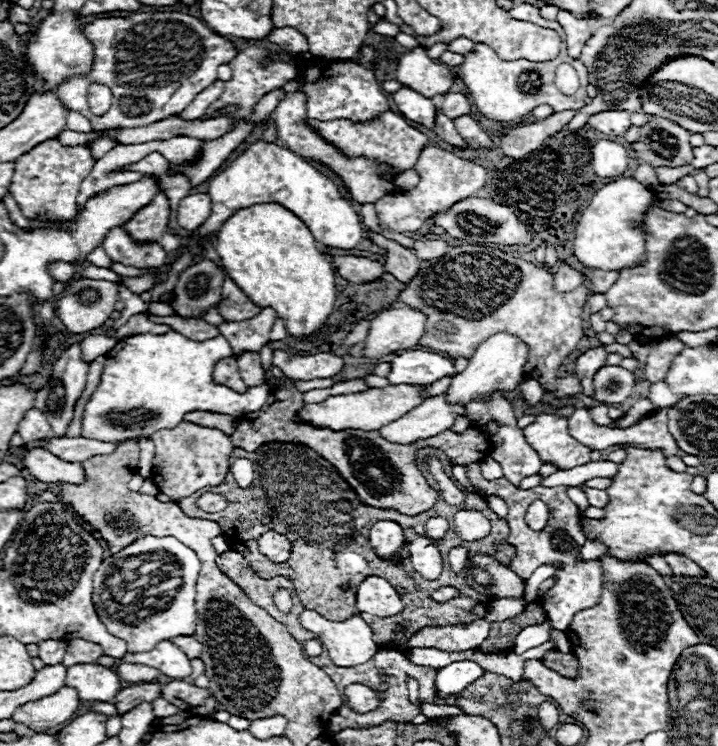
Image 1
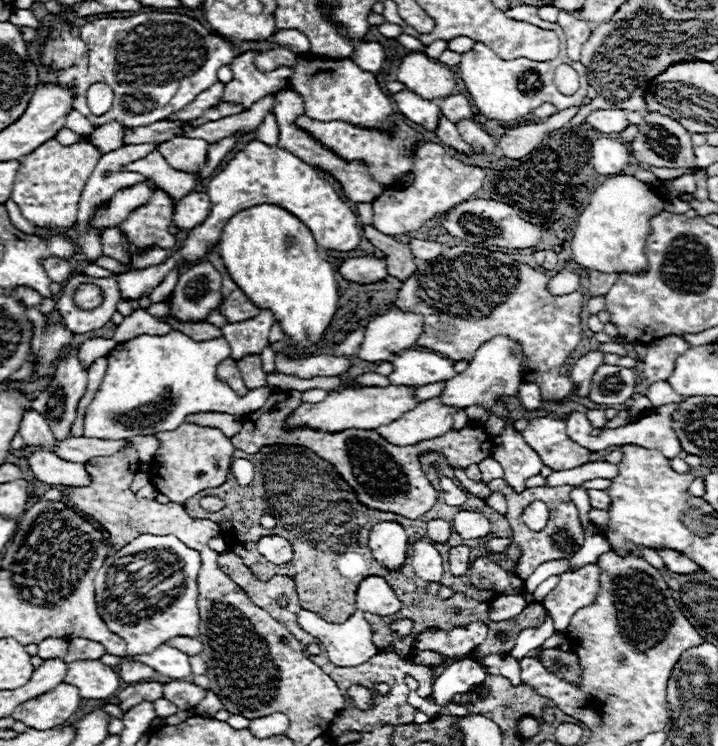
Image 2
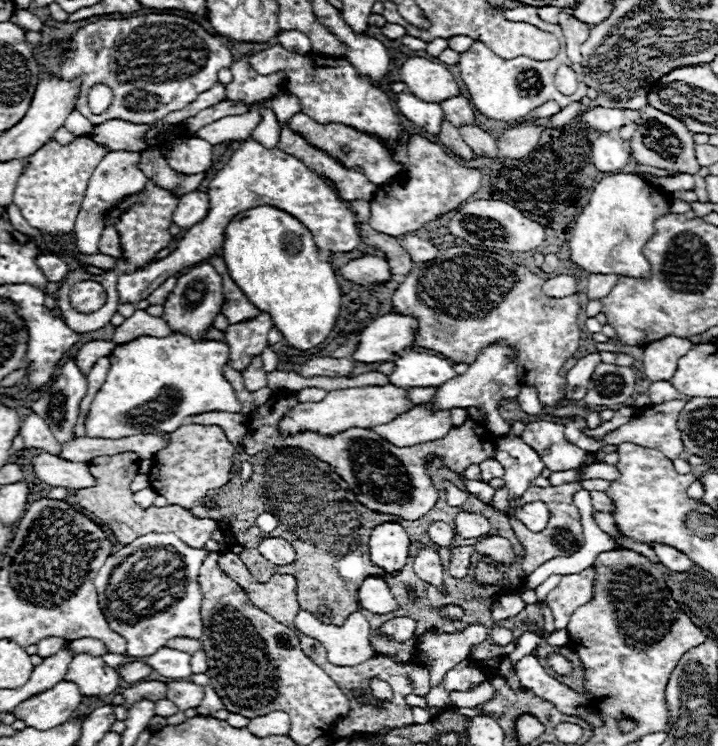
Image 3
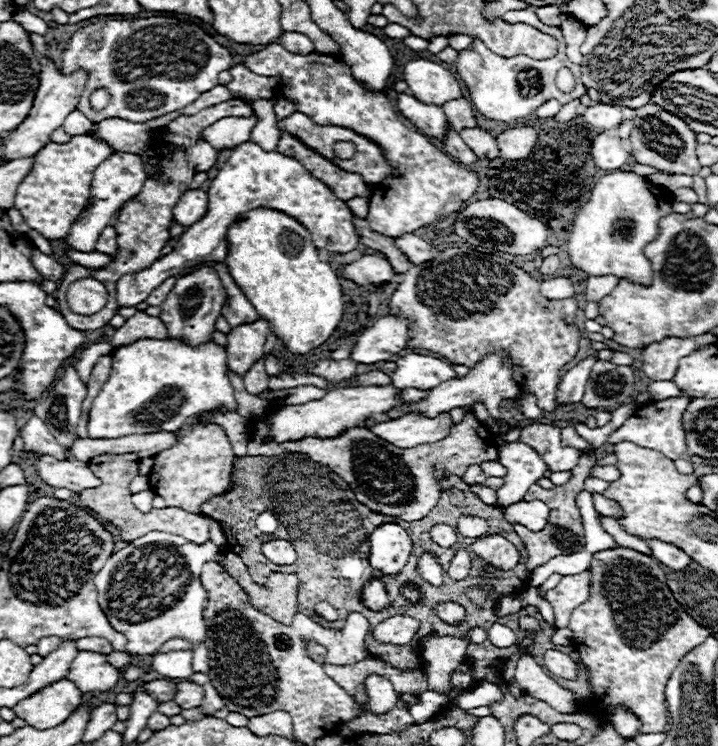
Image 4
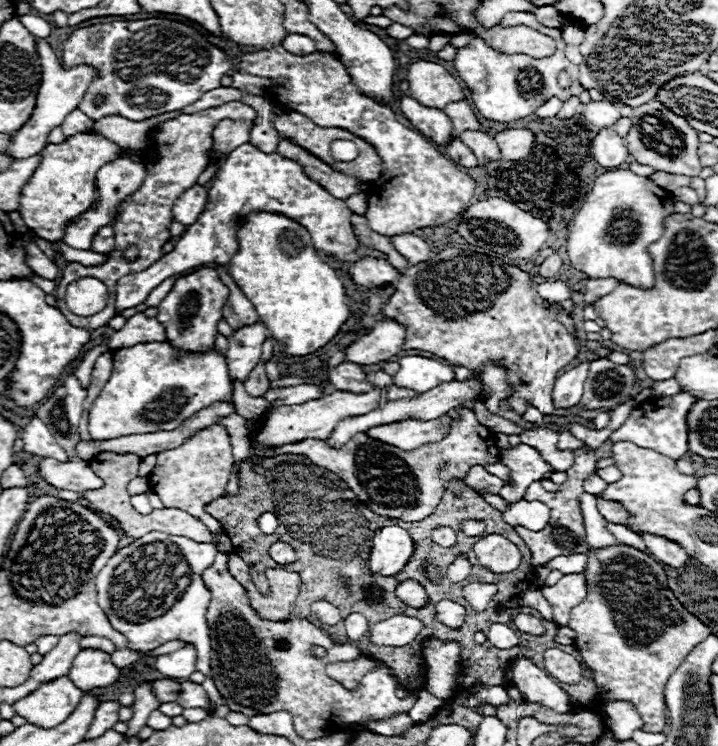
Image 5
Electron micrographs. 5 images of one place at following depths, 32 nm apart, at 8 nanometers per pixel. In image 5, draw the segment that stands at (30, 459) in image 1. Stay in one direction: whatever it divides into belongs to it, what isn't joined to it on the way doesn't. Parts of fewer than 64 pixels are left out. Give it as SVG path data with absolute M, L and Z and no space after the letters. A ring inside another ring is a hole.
M42 458L38 464L38 474L58 490L86 492L102 486L102 480L92 472L88 462L82 460L58 462L54 458Z

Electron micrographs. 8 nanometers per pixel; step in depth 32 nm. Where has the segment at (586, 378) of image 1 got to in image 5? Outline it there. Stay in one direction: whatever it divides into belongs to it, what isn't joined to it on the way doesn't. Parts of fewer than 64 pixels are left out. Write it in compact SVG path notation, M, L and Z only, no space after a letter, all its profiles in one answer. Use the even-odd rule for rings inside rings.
M584 360L582 364L568 370L556 380L556 386L554 386L554 406L556 408L570 408L580 402L588 370L590 370L590 360Z

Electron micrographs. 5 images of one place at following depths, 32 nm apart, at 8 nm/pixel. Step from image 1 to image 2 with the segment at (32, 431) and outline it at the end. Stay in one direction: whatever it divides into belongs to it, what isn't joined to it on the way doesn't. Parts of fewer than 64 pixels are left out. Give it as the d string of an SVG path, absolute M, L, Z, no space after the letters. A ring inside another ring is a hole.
M28 410L20 422L18 434L24 438L26 446L40 446L40 448L50 448L54 442L54 434L46 422L46 418L36 412Z

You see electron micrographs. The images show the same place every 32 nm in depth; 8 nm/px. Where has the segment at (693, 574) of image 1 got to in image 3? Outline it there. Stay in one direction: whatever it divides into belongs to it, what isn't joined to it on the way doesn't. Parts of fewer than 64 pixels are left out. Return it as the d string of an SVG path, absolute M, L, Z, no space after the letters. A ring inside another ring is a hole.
M654 544L654 552L658 554L660 562L670 570L670 572L688 572L694 568L694 562L678 552L676 548L670 548L670 546L660 546L660 544Z

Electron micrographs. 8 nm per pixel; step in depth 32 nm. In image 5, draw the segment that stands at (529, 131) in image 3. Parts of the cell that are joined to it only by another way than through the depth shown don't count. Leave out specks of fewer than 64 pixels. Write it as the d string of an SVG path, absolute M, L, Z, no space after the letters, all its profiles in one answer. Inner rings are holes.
M512 128L496 134L496 142L504 160L522 160L534 146L534 132L528 128Z

